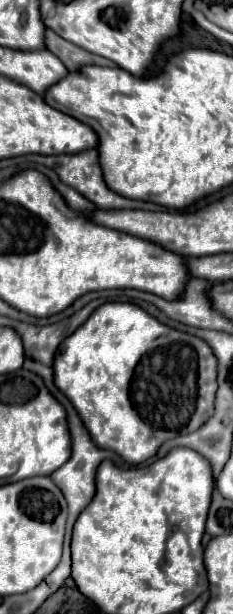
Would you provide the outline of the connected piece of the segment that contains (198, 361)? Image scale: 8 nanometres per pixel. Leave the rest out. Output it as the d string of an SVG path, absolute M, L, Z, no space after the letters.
M133 303L101 305L55 355L55 385L71 399L93 441L119 453L127 463L143 463L157 455L163 441L197 431L215 413L217 357L209 345L189 333L171 329Z

